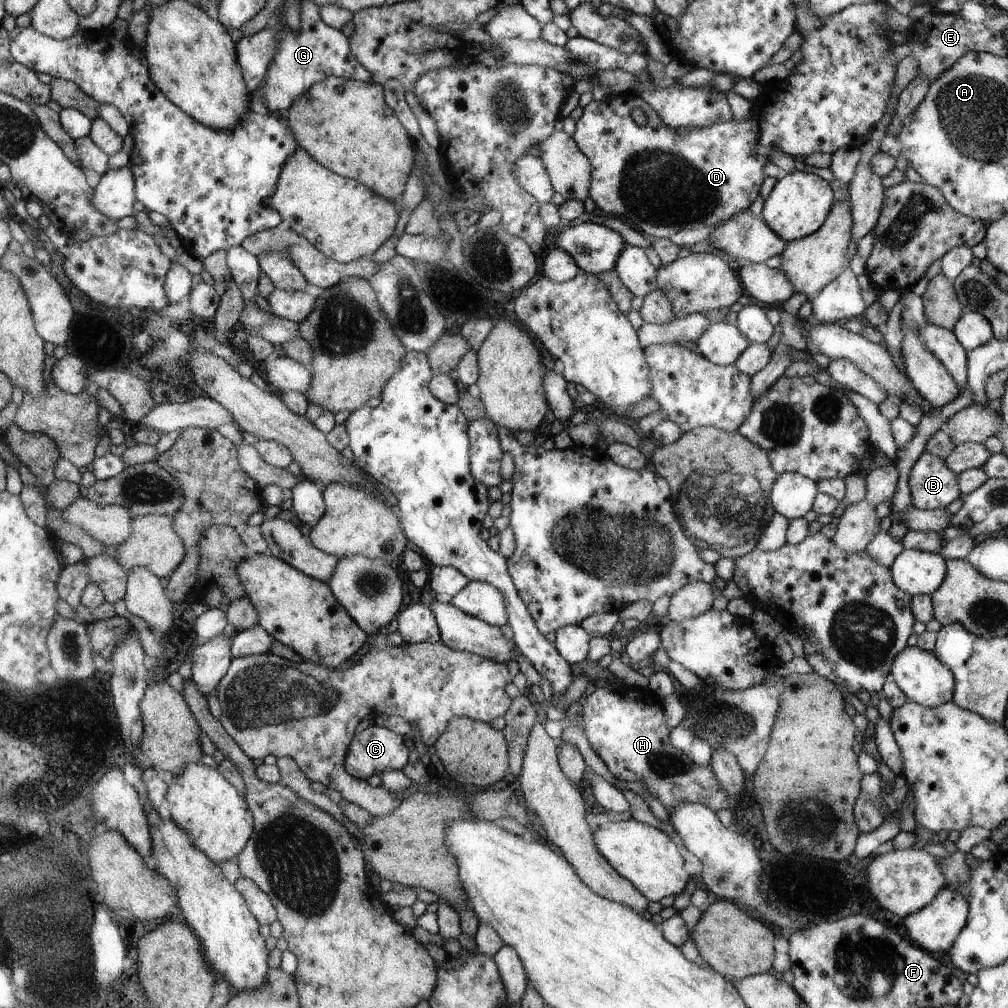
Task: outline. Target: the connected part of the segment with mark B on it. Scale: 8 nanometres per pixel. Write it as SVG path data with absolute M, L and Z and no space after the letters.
M926 450L910 468L908 486L913 506L920 510L946 508L961 495L958 474L945 459Z

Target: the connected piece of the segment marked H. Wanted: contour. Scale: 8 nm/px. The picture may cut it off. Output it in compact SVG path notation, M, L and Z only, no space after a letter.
M597 684L583 698L583 707L581 728L616 779L642 782L668 812L674 812L684 802L700 803L715 812L730 810L731 799L712 766L698 766L672 746L672 730L666 724L663 701L652 690L630 685L615 691Z

